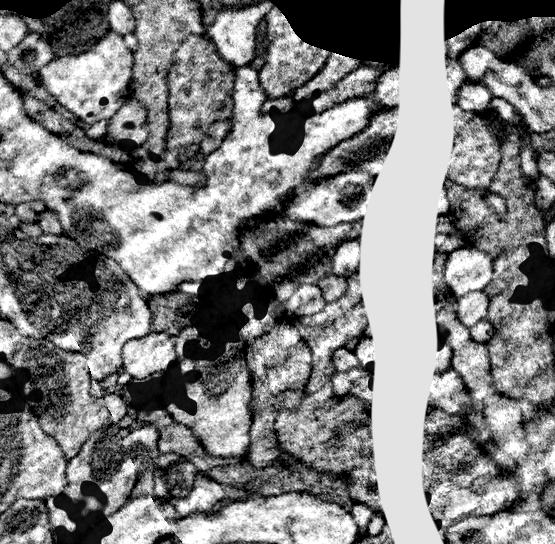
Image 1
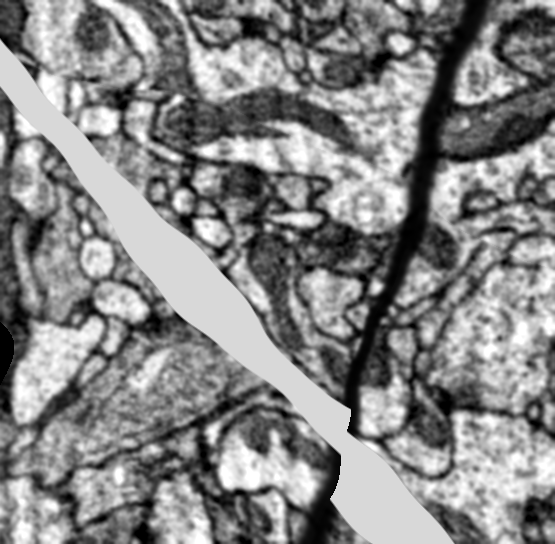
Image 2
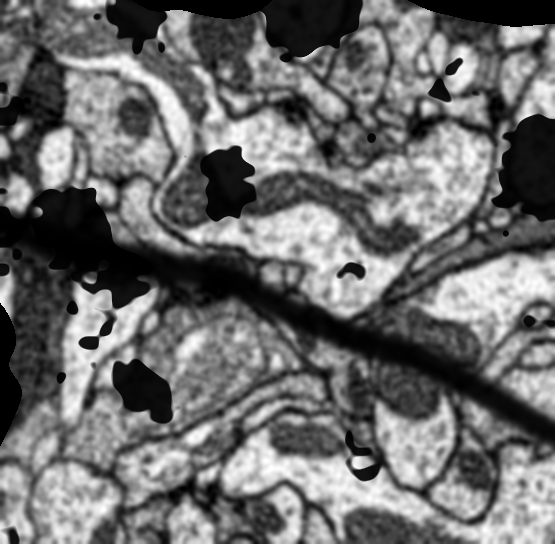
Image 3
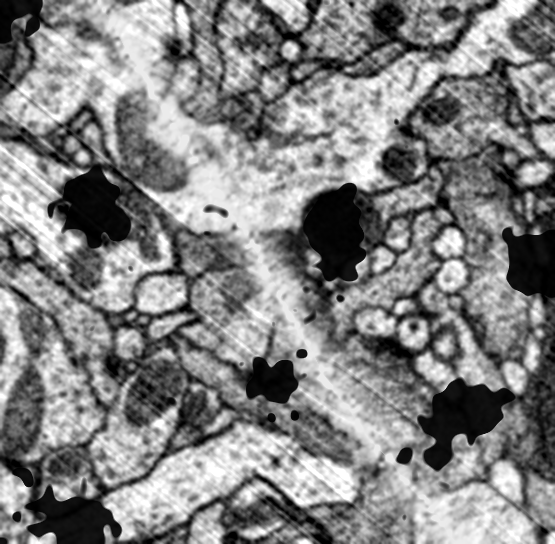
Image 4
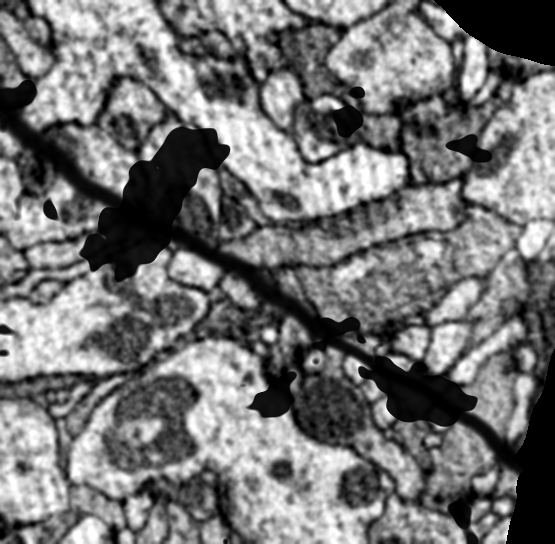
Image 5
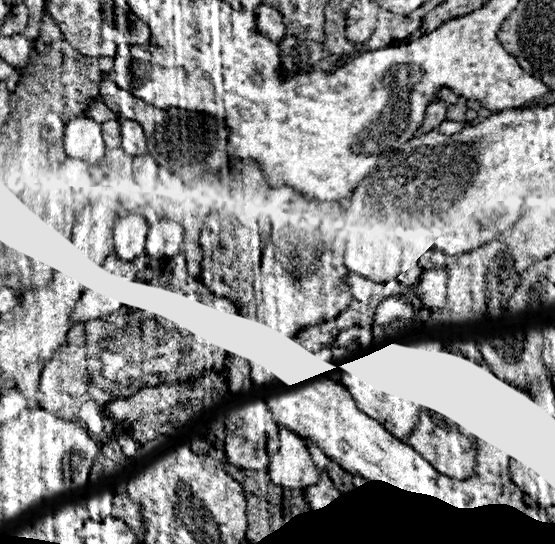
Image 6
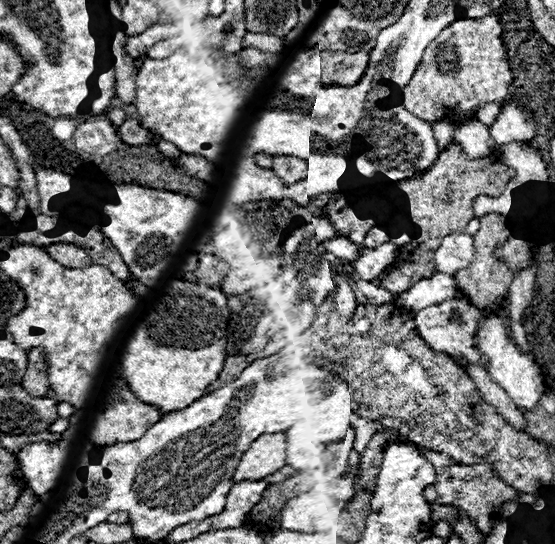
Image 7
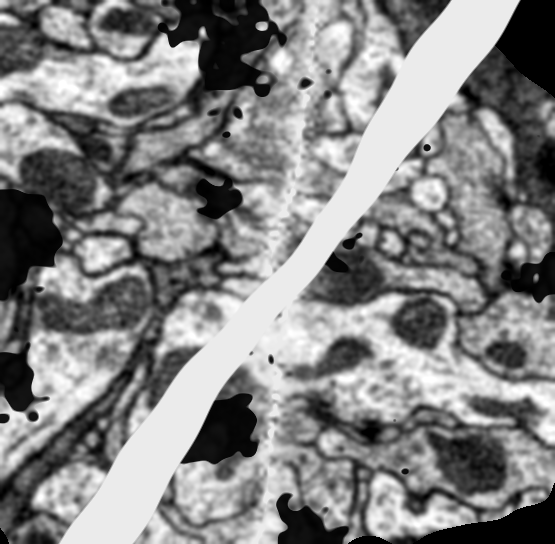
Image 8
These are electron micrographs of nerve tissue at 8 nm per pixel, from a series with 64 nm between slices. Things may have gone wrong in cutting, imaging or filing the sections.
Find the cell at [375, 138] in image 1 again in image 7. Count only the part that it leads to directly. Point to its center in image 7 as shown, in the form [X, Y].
[465, 64]

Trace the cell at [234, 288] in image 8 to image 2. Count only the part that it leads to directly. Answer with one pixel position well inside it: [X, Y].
[308, 219]

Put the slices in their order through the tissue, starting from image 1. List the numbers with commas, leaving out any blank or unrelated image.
1, 6, 4, 5, 8, 3, 2, 7

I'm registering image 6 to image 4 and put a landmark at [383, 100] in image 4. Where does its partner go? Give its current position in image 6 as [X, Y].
[159, 15]

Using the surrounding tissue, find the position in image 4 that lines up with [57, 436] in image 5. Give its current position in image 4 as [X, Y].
[78, 106]

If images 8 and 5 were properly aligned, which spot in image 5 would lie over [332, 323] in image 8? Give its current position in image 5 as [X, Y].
[289, 439]

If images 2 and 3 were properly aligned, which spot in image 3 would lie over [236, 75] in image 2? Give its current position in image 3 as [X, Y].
[257, 159]

